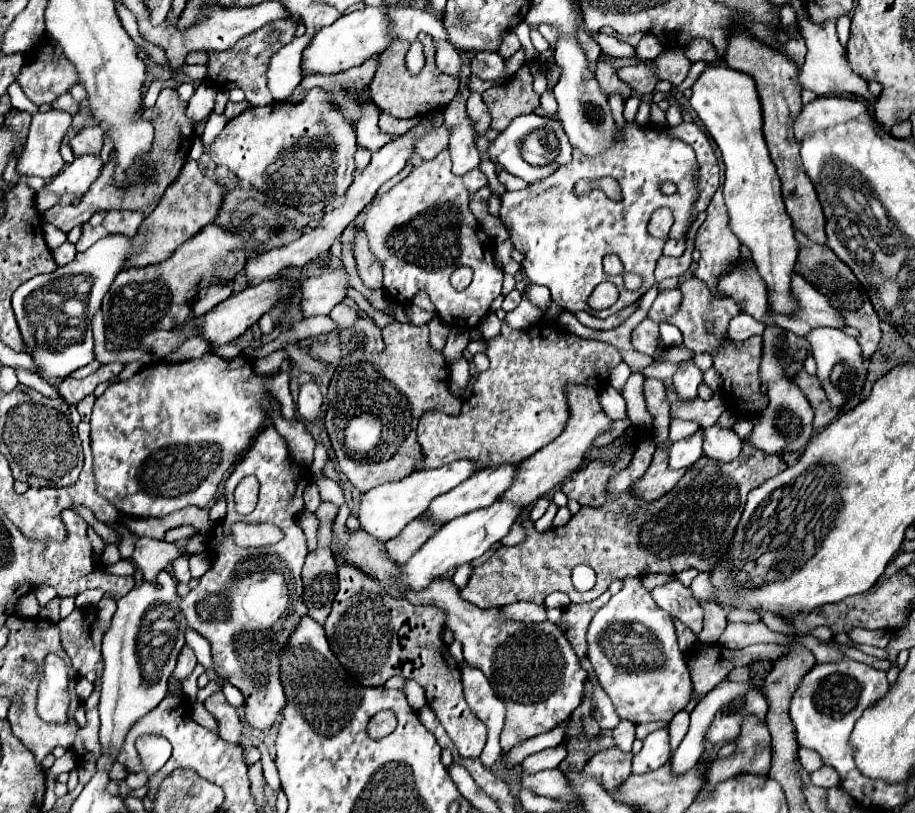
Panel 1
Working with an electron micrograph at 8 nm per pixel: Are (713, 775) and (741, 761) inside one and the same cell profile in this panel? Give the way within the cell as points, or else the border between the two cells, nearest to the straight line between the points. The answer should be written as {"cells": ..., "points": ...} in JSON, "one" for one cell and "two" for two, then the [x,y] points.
{"cells":"one","points":[[727,770]]}

